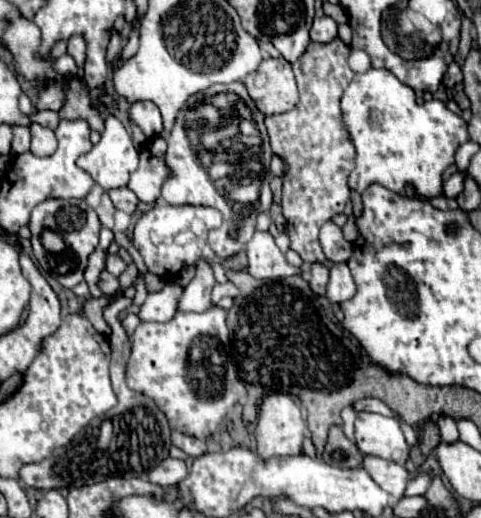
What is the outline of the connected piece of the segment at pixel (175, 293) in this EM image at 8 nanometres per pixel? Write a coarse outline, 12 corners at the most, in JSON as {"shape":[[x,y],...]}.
{"shape":[[167,283],[141,307],[141,321],[171,321],[183,287]]}

